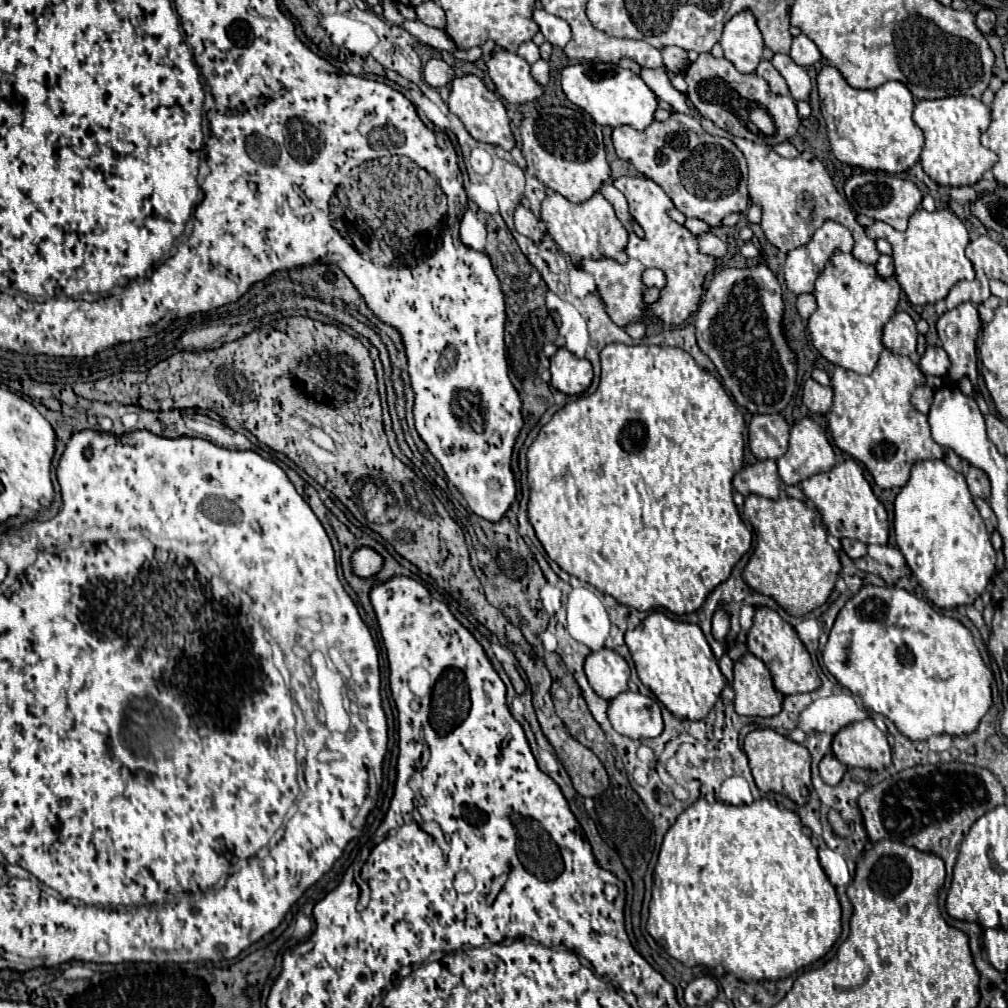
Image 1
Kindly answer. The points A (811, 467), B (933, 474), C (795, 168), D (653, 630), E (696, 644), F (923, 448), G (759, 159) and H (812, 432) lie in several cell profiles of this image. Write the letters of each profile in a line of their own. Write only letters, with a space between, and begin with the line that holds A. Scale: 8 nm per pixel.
A H
B
C G
D E
F

